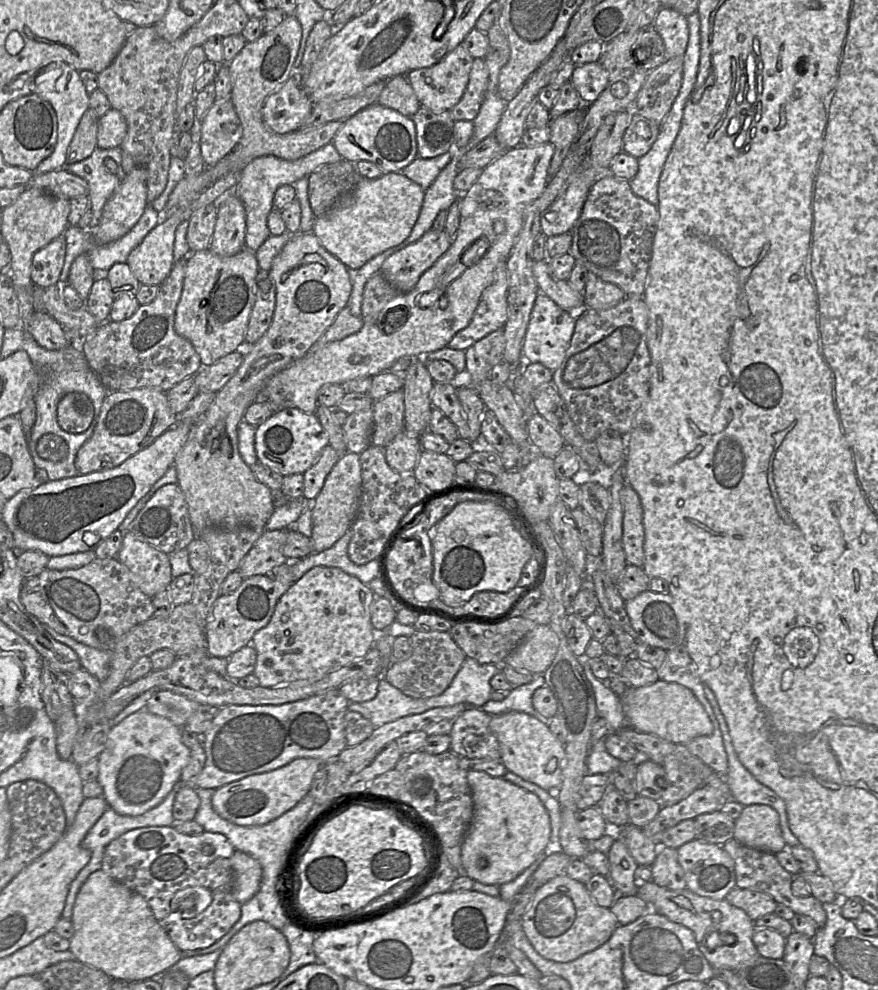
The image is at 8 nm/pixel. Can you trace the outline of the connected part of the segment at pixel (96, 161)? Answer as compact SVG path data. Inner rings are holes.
M96 147L88 158L73 164L66 164L63 169L79 176L88 183L88 198L92 212L88 229L93 229L100 221L104 205L126 175L122 168L120 147L109 149ZM106 158L115 159L117 164L115 174L108 171L104 165Z

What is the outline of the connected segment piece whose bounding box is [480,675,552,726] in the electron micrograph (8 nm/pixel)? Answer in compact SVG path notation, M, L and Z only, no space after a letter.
M543 675L535 677L535 679L519 687L513 687L508 695L502 701L488 701L480 709L489 715L502 715L509 712L523 712L529 714L547 726L552 718L545 718L538 713L532 704L532 696L535 690L545 686Z

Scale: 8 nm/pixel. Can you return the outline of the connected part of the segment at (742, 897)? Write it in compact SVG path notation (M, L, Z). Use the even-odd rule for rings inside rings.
M734 887L725 899L745 911L753 921L774 913L777 906L776 901L767 893L739 887Z

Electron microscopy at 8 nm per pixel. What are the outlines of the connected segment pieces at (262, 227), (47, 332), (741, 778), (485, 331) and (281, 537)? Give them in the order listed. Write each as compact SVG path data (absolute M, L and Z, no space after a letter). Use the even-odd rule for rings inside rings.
M332 142L296 160L285 160L273 155L260 156L250 160L240 170L234 193L243 203L246 216L245 246L255 252L270 235L267 217L274 208L273 197L278 187L294 184L297 180L308 177L321 166L341 160L342 157Z
M34 311L29 333L40 346L48 350L59 350L71 344L62 325L46 312Z
M704 685L703 690L718 720L722 733L724 749L728 758L728 771L724 778L730 798L744 807L752 804L764 804L775 809L779 814L782 836L787 847L799 845L799 840L792 833L788 824L785 802L773 790L757 781L739 761L715 694L707 685Z
M504 262L498 265L492 284L482 292L470 323L453 336L448 346L466 350L491 332L503 329L508 317L507 293L508 272Z
M289 529L264 531L237 569L244 579L255 575L266 575L275 567L288 561L283 554Z

